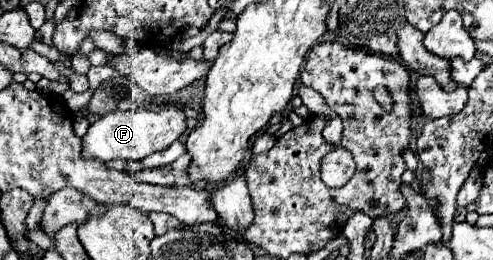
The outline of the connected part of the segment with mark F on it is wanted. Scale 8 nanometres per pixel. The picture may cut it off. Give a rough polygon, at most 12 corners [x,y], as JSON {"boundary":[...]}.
{"boundary":[[111,112],[83,136],[85,160],[143,160],[185,132],[185,114]]}

